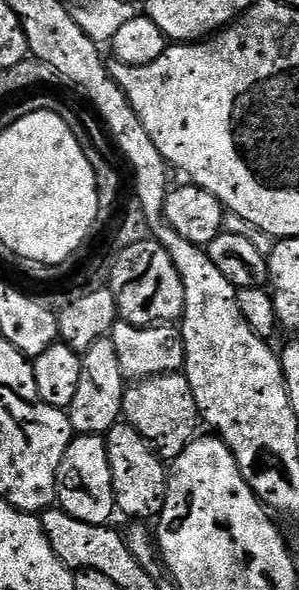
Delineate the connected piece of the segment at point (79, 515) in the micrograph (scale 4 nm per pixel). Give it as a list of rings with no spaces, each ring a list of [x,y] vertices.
[[[80,435],[68,445],[64,461],[58,470],[57,506],[66,511],[76,521],[88,521],[88,525],[107,526],[116,515],[114,490],[112,489],[112,469],[106,440],[101,435]]]

